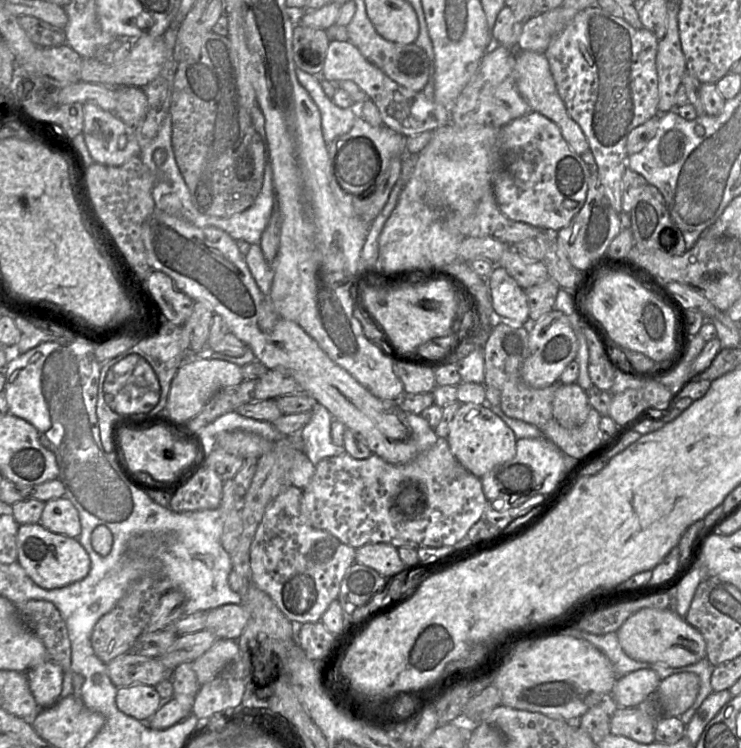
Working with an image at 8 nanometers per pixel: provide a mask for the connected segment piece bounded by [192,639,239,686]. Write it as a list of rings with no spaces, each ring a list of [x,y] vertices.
[[[217,639],[207,652],[192,662],[199,685],[212,681],[238,653],[237,640]]]

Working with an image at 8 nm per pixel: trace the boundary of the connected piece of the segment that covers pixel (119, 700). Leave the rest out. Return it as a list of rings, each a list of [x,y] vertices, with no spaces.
[[[144,684],[119,688],[115,702],[121,712],[143,722],[162,706],[162,699],[156,688]]]

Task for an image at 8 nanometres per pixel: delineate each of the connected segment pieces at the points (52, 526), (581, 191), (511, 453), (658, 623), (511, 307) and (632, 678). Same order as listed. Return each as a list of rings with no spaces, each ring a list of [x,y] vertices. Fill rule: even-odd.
[[[65,496],[45,503],[40,523],[48,530],[78,538],[81,533],[79,512]]]
[[[531,111],[499,128],[503,166],[494,177],[499,209],[508,219],[558,232],[581,210],[587,197],[590,170],[563,138],[559,127]]]
[[[474,403],[461,404],[449,425],[447,442],[457,461],[478,478],[516,455],[517,438],[511,428],[489,408]]]
[[[642,608],[626,619],[616,633],[623,651],[637,661],[664,663],[671,668],[680,668],[706,657],[702,635],[670,608]]]
[[[494,266],[488,276],[491,302],[497,321],[508,325],[523,324],[529,318],[527,296],[501,266]]]
[[[639,669],[617,679],[611,692],[619,706],[636,707],[653,696],[661,680],[652,669]]]

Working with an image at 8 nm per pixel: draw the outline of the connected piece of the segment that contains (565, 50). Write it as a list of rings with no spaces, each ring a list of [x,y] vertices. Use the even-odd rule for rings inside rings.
[[[593,5],[573,20],[550,42],[544,55],[557,91],[570,117],[580,126],[597,164],[597,172],[611,207],[622,212],[622,177],[627,169],[626,142],[630,132],[659,113],[659,78],[656,55],[659,40],[644,27],[634,28],[624,19]]]

